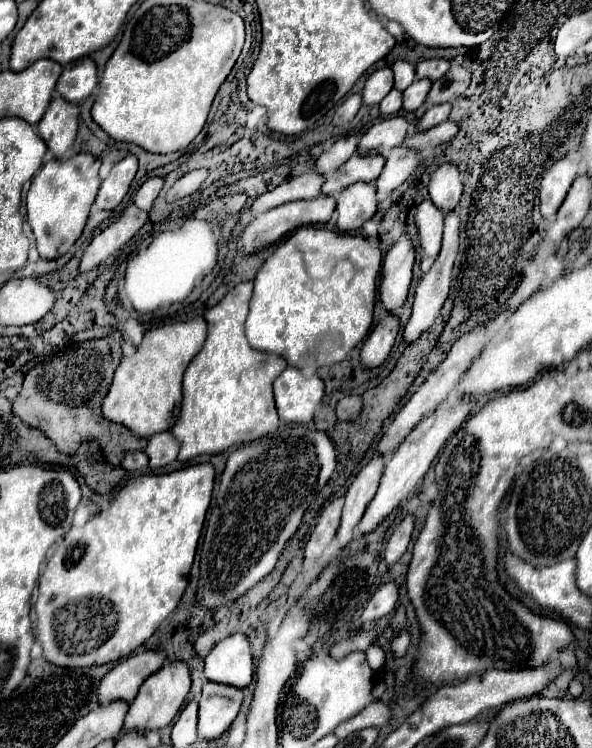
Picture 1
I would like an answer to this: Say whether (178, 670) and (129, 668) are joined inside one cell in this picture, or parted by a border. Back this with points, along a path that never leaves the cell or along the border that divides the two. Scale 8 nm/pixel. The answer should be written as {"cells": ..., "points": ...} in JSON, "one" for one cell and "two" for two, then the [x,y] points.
{"cells":"two","points":[[130,702],[138,694],[142,683],[150,675],[158,671],[159,668],[162,668],[165,662],[169,660]]}

